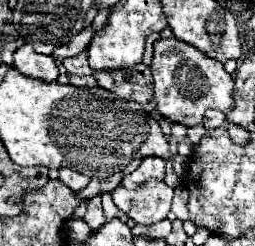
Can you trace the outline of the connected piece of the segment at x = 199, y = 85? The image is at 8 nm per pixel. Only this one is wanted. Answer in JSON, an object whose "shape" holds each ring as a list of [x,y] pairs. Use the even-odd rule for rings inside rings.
{"shape":[[[159,38],[155,42],[153,52],[153,88],[157,110],[163,118],[183,124],[195,126],[203,122],[203,114],[209,108],[229,112],[233,110],[233,78],[225,72],[221,62],[213,62],[213,58],[205,58],[195,46],[181,42],[177,38]]]}

